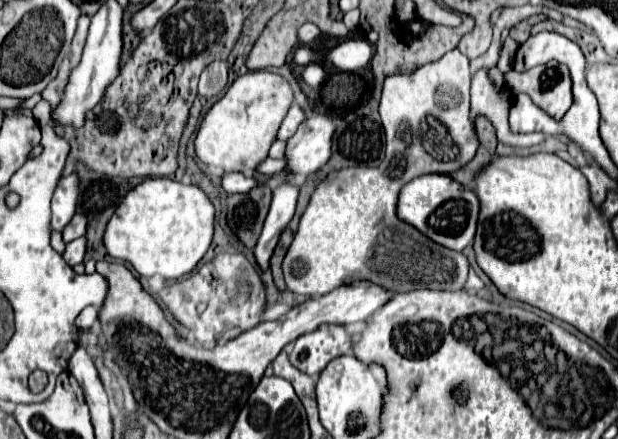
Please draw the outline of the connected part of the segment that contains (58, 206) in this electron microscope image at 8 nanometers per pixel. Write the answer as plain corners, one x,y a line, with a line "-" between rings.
68,173
60,179
52,199
52,229
62,229
72,221
78,205
78,173

